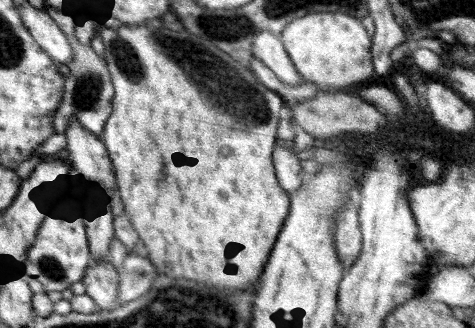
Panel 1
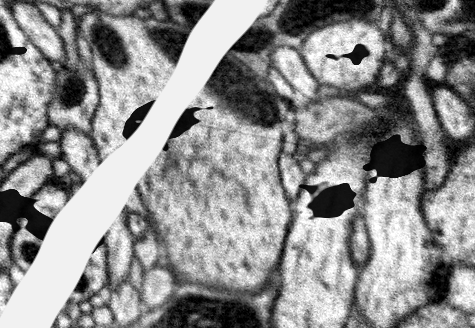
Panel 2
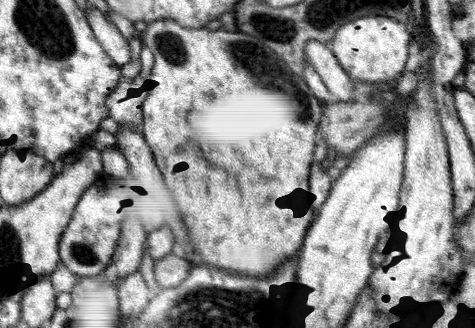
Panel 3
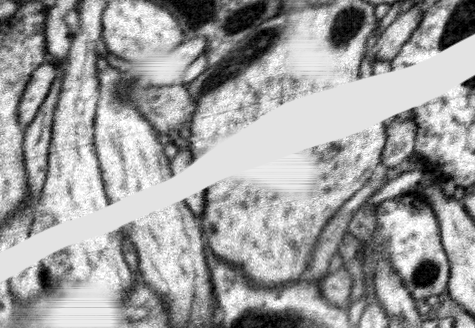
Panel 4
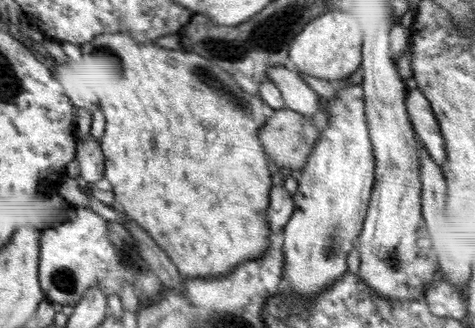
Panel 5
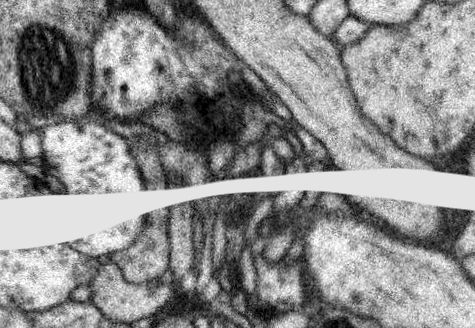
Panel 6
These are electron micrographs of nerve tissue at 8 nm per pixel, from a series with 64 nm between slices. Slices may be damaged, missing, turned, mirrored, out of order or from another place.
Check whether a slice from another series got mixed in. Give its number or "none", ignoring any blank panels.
6

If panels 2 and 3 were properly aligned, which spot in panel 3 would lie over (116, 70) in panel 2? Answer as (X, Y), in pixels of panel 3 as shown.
(175, 70)

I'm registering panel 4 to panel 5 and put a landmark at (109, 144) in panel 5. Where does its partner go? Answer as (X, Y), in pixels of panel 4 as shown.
(378, 140)

